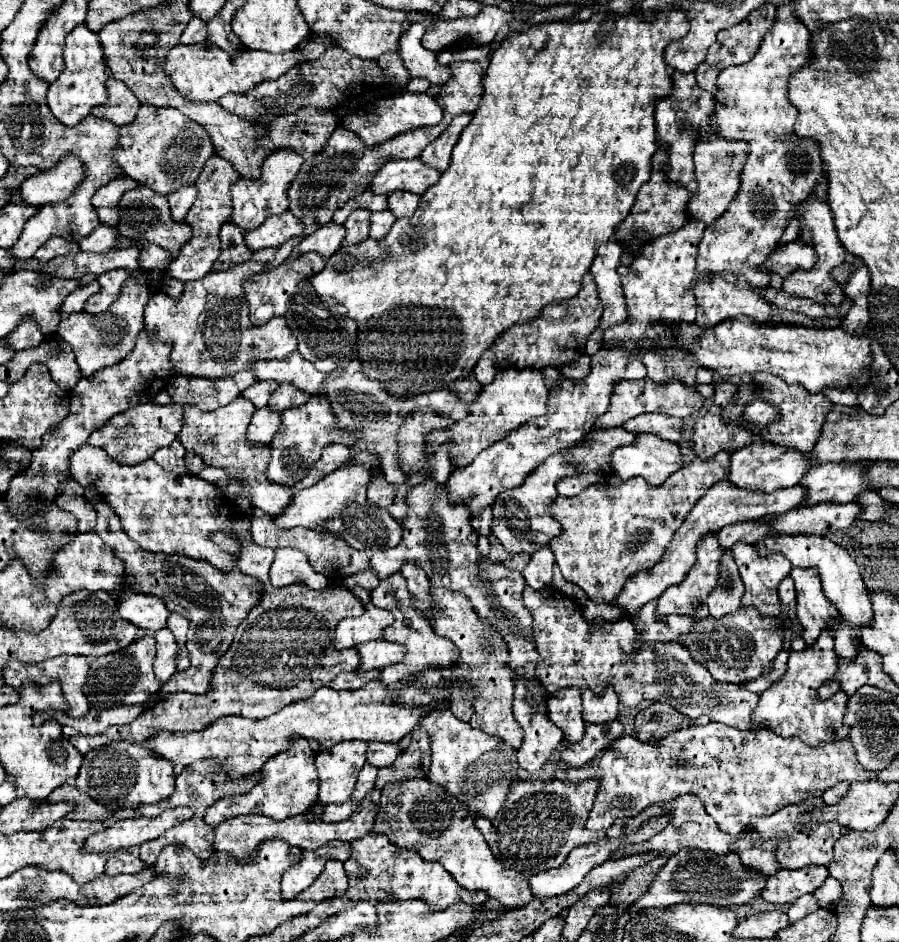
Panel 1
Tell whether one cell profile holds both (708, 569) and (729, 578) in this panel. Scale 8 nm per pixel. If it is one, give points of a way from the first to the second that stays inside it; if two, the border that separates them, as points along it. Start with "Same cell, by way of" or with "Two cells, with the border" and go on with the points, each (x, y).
Two cells, with the border (709, 615), (707, 599), (708, 596), (712, 593), (712, 590), (716, 587), (719, 578), (720, 562), (722, 561), (724, 554), (726, 554), (728, 550)

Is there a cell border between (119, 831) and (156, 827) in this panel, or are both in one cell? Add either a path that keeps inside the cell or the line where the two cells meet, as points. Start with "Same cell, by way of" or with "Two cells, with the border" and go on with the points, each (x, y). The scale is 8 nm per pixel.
Same cell, by way of (142, 836)

